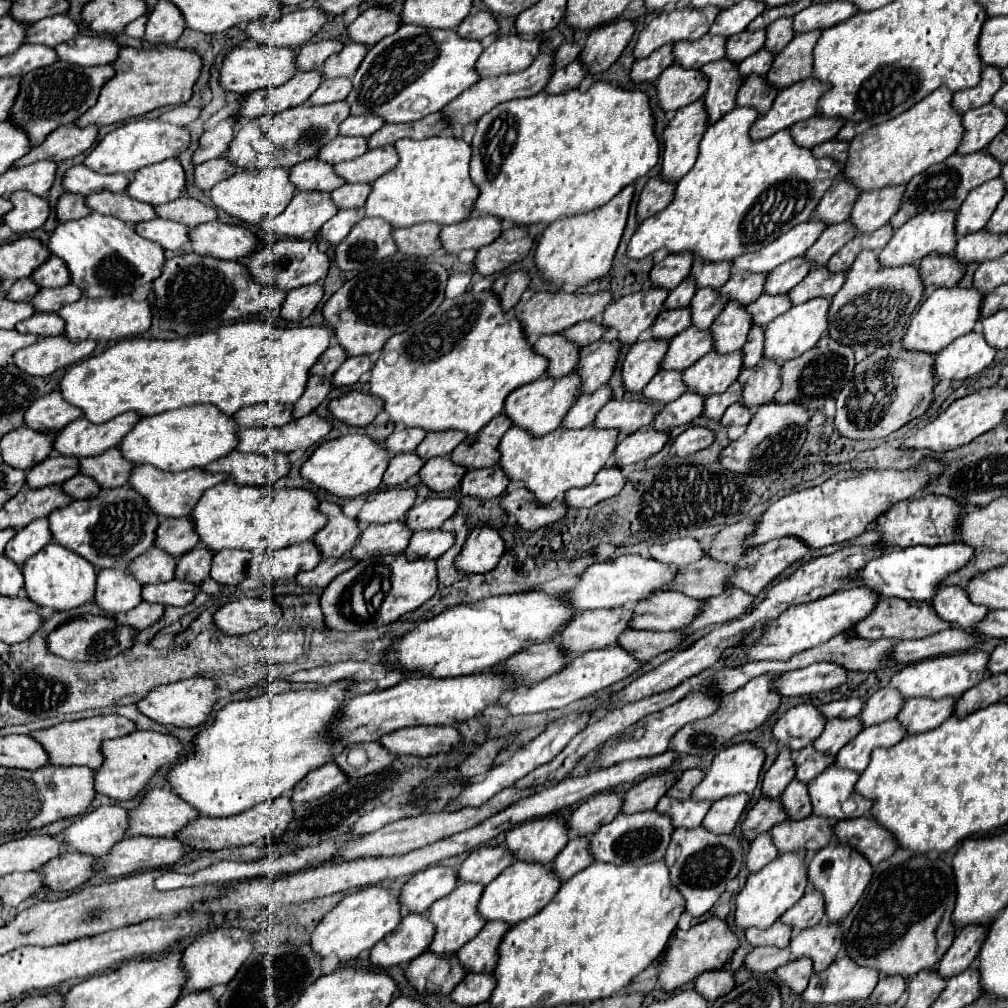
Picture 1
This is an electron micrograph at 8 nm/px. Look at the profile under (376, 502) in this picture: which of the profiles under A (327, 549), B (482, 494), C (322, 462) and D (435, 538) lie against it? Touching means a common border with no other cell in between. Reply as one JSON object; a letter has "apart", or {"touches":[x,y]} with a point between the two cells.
{"A":{"touches":[358,524]},"B":"apart","C":{"touches":[374,491]},"D":"apart"}

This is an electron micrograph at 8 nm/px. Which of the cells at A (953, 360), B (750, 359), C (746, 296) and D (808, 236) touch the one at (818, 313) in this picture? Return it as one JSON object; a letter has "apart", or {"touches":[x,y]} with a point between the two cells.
{"A":"apart","B":{"touches":[763,342]},"C":"apart","D":"apart"}

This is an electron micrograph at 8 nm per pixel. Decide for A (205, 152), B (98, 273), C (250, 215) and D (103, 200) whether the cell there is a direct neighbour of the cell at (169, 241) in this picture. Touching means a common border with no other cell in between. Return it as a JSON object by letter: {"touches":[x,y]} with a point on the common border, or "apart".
{"A":"apart","B":{"touches":[148,239]},"C":"apart","D":{"touches":[145,220]}}

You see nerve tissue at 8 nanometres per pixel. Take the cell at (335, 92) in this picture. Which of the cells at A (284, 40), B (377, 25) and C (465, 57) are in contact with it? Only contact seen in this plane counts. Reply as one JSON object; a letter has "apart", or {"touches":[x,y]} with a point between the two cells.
{"A":"apart","B":"apart","C":{"touches":[350,89]}}

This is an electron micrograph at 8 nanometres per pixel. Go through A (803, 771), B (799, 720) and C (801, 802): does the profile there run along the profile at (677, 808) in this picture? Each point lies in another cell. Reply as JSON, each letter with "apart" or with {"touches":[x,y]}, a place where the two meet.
{"A":"apart","B":"apart","C":"apart"}

